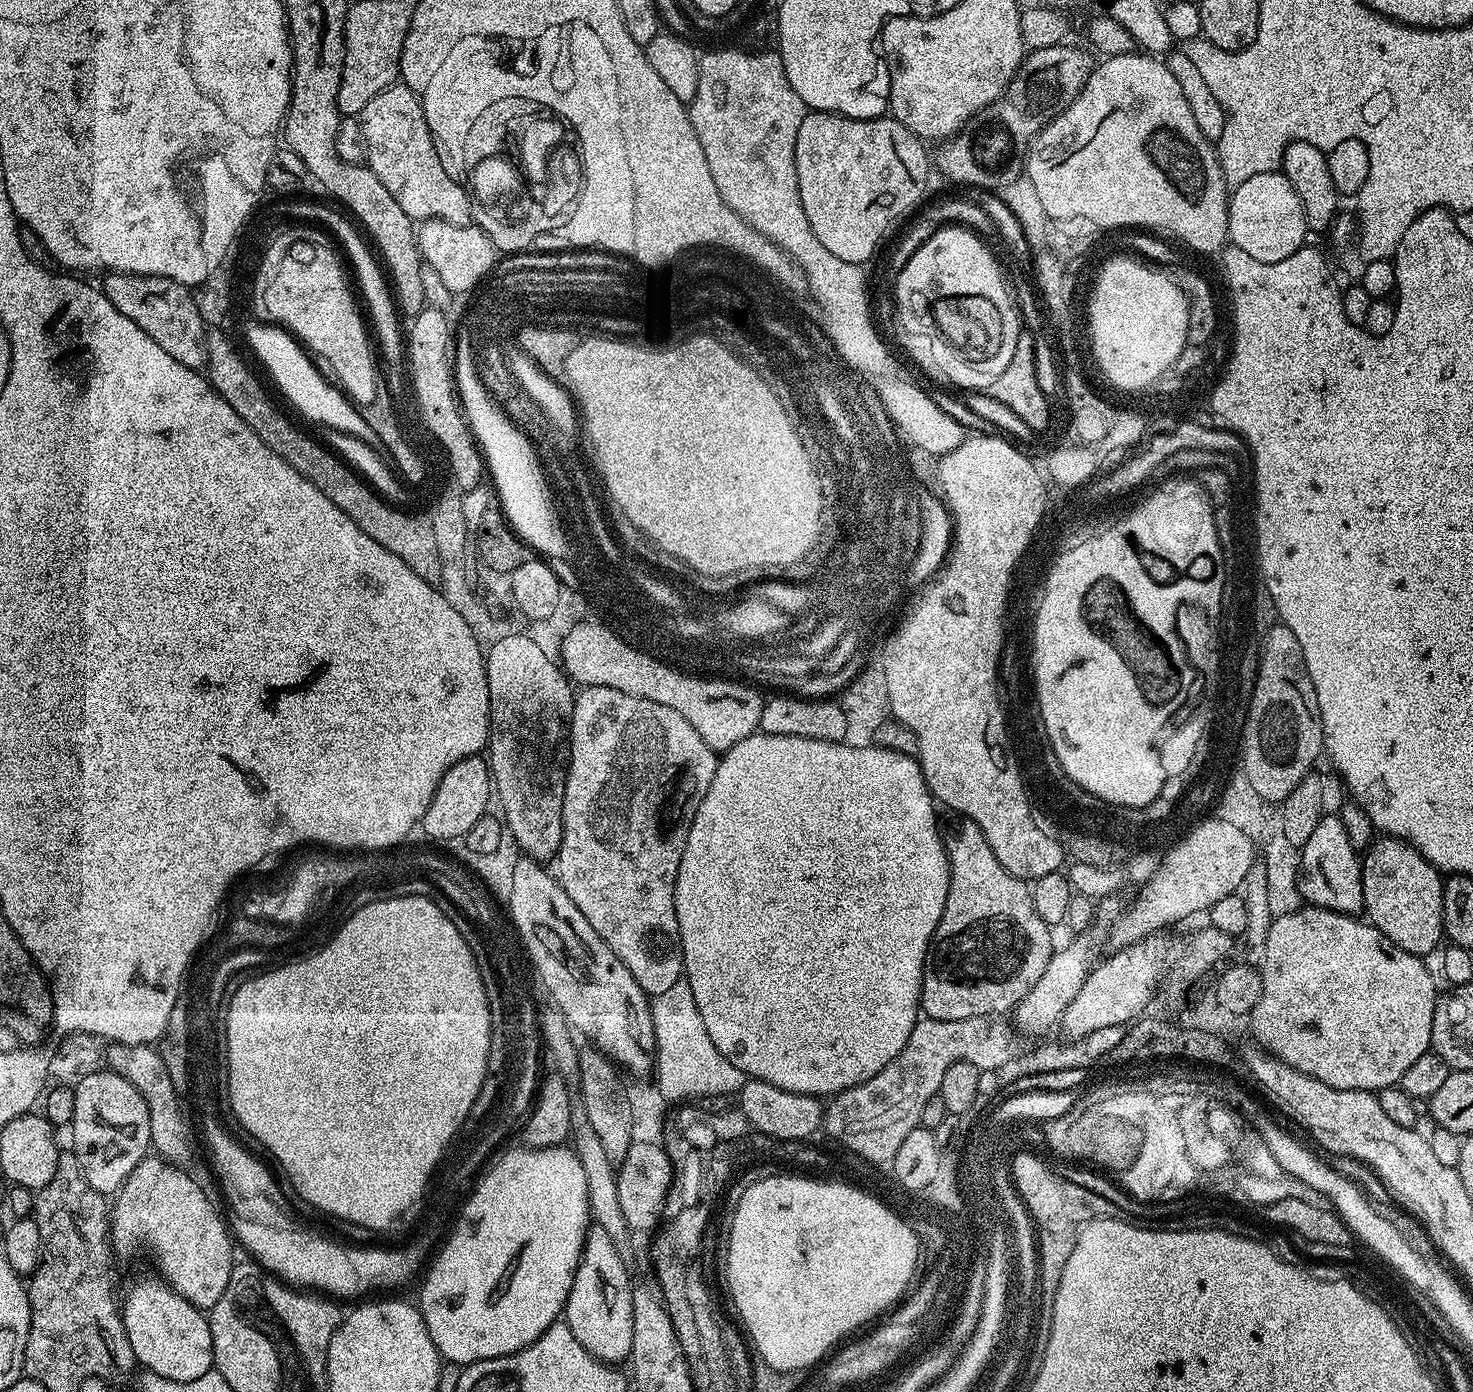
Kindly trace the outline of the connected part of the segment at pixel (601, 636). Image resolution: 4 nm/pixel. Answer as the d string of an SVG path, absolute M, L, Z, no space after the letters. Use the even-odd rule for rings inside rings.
M582 622L565 634L564 643L560 648L559 659L562 667L569 677L577 685L590 688L609 688L610 690L622 690L622 694L630 694L634 698L646 698L650 702L658 702L662 706L670 706L670 710L678 710L698 734L702 734L702 742L710 746L717 754L723 754L734 747L738 742L752 736L760 727L762 710L765 697L760 697L751 683L737 682L727 678L705 678L702 675L692 675L677 667L665 663L650 653L642 653L636 648L625 646L612 636L608 636L602 628L587 627Z

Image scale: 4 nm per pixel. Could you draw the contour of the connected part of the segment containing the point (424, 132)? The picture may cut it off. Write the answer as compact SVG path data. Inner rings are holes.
M403 82L392 84L378 98L373 98L366 110L362 110L358 117L362 126L362 138L366 138L366 166L374 174L378 174L378 182L394 194L394 202L406 210L406 214L413 222L426 220L445 220L451 224L472 224L470 208L473 197L468 196L465 185L453 173L444 169L441 153L436 151L436 141L432 138L432 131L426 122L426 114L420 105L420 99L409 90Z

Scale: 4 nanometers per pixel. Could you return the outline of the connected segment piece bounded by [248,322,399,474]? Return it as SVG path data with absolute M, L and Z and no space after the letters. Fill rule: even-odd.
M253 322L248 328L248 344L252 347L252 352L264 363L266 371L272 375L274 383L280 387L280 392L305 416L308 420L313 420L316 424L325 424L328 428L333 428L333 433L354 436L357 440L366 442L370 450L382 458L382 466L386 466L392 473L398 473L398 463L394 460L394 455L386 448L385 442L378 438L366 424L361 409L347 395L340 400L344 392L335 383L327 384L324 376L312 365L313 357L298 343L295 336L289 334L279 326L270 323ZM312 359L312 360L311 360Z

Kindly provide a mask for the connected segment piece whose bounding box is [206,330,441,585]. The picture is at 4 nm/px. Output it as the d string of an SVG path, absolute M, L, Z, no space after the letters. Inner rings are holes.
M212 330L207 333L206 343L208 345L208 358L206 361L206 376L216 392L234 406L238 418L246 422L262 438L266 446L274 450L298 474L302 474L338 510L342 510L354 521L359 528L366 530L378 546L386 546L390 554L398 554L418 578L429 580L434 585L441 583L441 566L438 552L438 545L434 540L434 530L427 515L411 516L408 512L399 512L399 507L393 506L385 497L381 496L375 488L369 486L335 451L323 448L316 440L311 440L304 432L299 432L274 405L268 401L268 396L264 393L262 385L256 381L254 373L248 369L248 364L236 353L236 348L222 334L223 331Z

